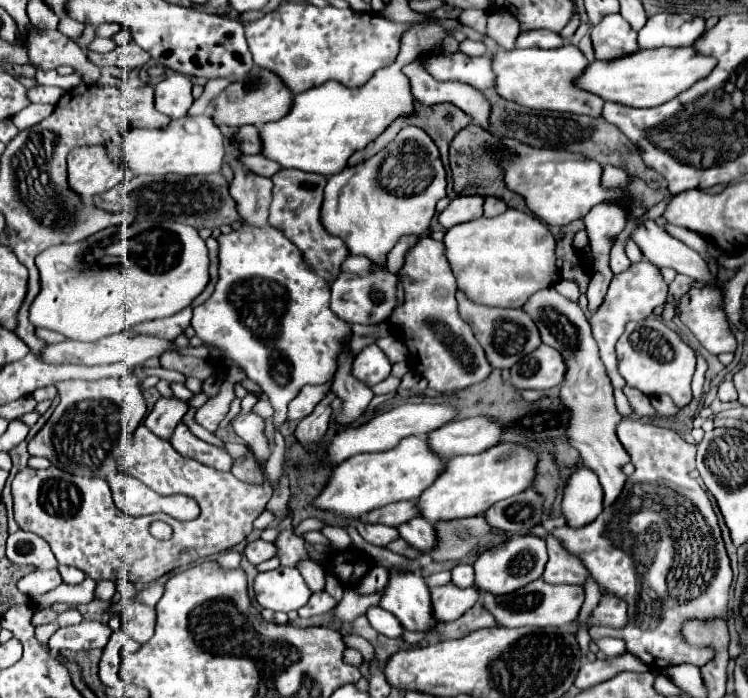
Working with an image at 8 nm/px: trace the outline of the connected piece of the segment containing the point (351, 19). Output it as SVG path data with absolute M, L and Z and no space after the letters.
M284 1L244 29L254 63L280 75L292 93L302 93L326 81L338 81L346 87L364 85L380 67L394 63L402 34L415 24L396 23L372 11L318 9L310 3Z

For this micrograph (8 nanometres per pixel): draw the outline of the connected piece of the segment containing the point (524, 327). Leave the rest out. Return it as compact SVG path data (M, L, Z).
M460 291L456 293L456 299L458 299L460 317L472 327L474 337L482 345L482 349L486 353L486 359L490 361L490 365L494 369L500 369L500 371L510 369L516 361L520 361L522 357L526 357L534 349L538 349L538 345L542 343L534 321L524 311L520 311L520 309L496 309L496 307L478 305L478 303L470 301L466 295L462 295Z

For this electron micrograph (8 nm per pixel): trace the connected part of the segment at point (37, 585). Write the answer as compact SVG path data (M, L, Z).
M58 569L34 571L34 573L30 573L18 581L18 589L22 593L26 593L28 597L36 597L36 595L48 593L50 589L54 589L60 584L62 584L62 579Z

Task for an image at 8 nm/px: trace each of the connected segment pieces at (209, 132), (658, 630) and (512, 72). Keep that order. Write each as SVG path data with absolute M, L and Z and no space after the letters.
M186 115L170 121L166 129L132 129L108 145L112 157L128 165L134 175L208 175L220 171L226 157L222 129L210 115Z
M622 419L618 423L618 439L624 445L626 453L632 457L636 471L626 479L626 485L614 505L606 507L596 521L580 529L564 525L560 529L546 531L540 525L530 533L542 539L546 539L548 535L556 537L564 545L564 549L568 549L568 553L580 557L580 561L596 581L604 581L604 593L618 595L628 603L628 625L624 629L590 627L590 637L594 641L602 637L624 639L626 649L642 659L648 667L666 669L680 663L702 667L714 659L714 649L690 645L682 635L682 627L690 619L728 621L728 593L732 585L732 571L710 499L698 485L698 481L688 477L688 471L696 469L696 447L686 443L676 431L658 429L656 425L630 419Z
M572 43L562 45L562 49L514 49L500 51L492 55L496 71L496 91L508 99L516 101L528 109L550 109L550 111L568 111L568 113L586 113L600 117L602 97L578 89L574 81L584 73L588 59Z

